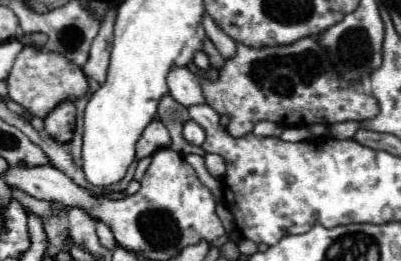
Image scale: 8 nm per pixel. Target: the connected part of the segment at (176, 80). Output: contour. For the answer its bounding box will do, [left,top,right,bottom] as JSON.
[167,68,205,108]

